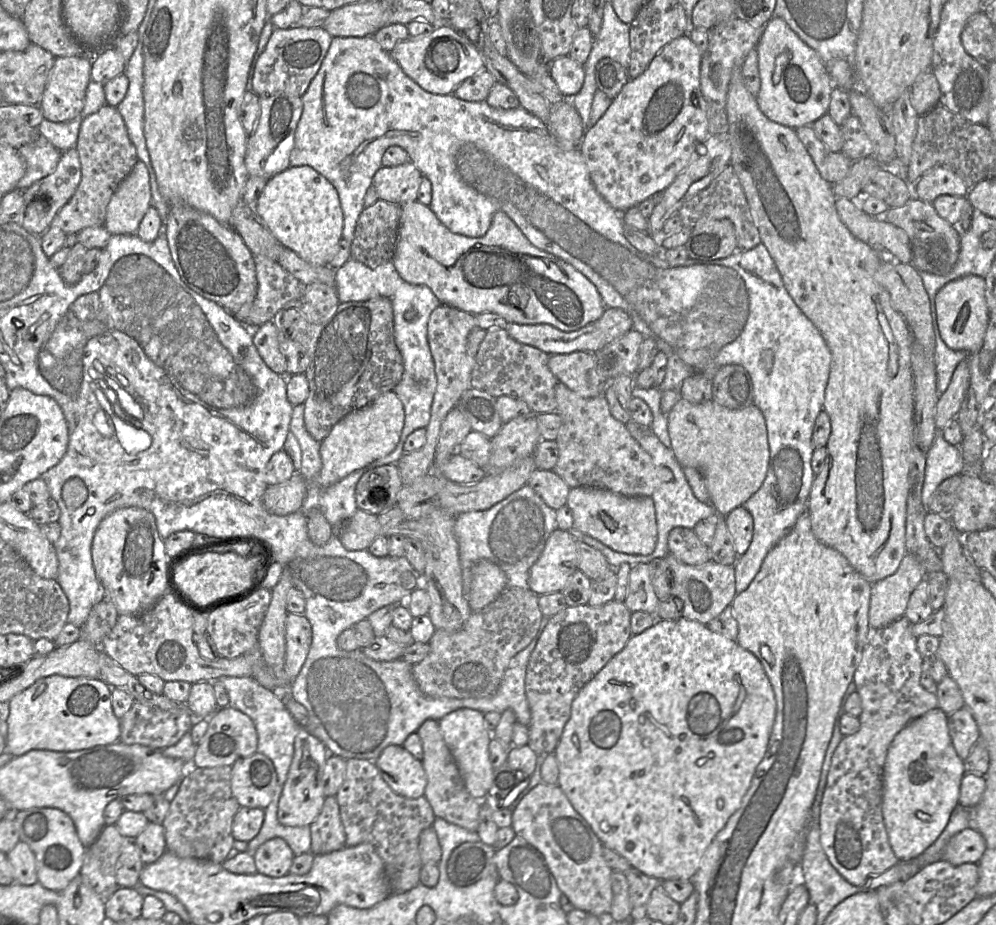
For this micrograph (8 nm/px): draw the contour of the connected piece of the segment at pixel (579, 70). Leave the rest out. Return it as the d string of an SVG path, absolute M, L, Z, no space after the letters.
M569 55L553 60L549 66L549 73L566 98L572 99L584 84L583 64L578 63Z

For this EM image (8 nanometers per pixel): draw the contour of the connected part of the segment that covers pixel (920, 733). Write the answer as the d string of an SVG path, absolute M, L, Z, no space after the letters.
M934 708L906 725L891 742L884 765L882 786L882 814L890 846L900 862L915 859L931 846L946 828L954 808L959 805L960 786L966 770L953 744L948 730L948 715L940 708Z

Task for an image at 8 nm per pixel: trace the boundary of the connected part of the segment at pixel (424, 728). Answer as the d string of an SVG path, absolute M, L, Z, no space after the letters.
M426 720L416 733L421 738L423 746L421 762L427 777L423 796L432 807L435 817L442 818L471 832L477 832L482 802L473 798L466 789L457 763L443 739L438 721Z

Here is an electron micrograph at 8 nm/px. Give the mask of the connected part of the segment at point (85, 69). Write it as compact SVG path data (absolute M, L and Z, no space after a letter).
M86 56L57 57L38 104L44 119L68 122L81 114L91 79L92 61Z

